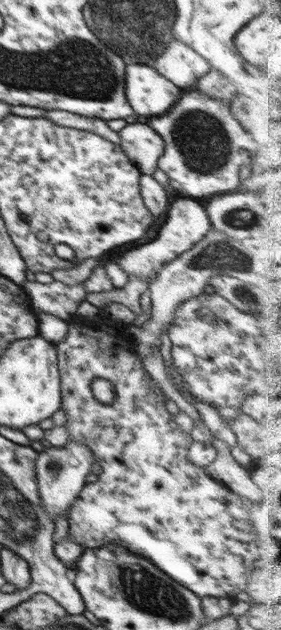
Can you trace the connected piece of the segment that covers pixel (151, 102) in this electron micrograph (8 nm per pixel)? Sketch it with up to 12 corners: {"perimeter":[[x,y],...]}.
{"perimeter":[[127,62],[134,115],[165,113],[181,89],[158,70]]}

